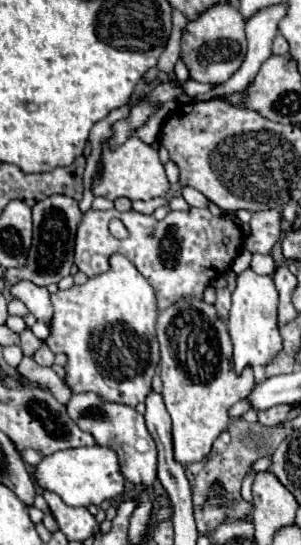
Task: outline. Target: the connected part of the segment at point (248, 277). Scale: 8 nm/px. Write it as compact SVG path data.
M251 268L237 276L237 288L233 292L233 306L229 312L229 336L233 342L235 372L241 374L245 366L267 366L281 350L281 334L277 328L277 304L279 294L271 276L257 276Z

